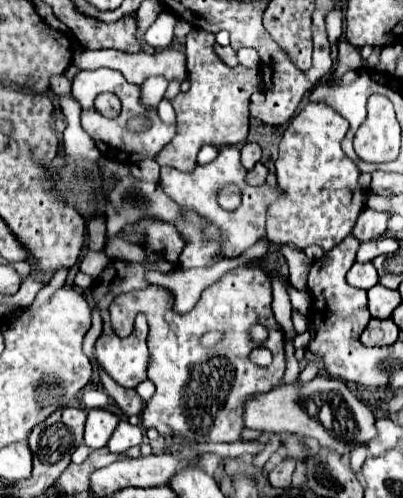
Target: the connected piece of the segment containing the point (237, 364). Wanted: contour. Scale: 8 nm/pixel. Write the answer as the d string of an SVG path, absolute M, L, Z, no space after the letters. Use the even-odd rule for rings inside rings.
M234 268L234 270L226 272L220 280L216 280L212 286L208 286L202 292L198 304L188 314L176 314L172 310L172 298L174 298L174 294L170 290L150 284L144 290L132 290L132 292L120 294L110 304L112 326L121 338L131 334L138 313L144 312L148 318L148 324L150 324L148 346L150 346L152 362L148 368L148 378L154 382L156 392L146 402L146 406L142 410L142 424L146 428L156 428L162 436L180 436L186 442L238 442L238 440L242 440L242 430L244 430L244 420L242 420L244 402L254 394L268 392L268 390L280 386L284 370L286 370L284 332L280 330L280 324L274 320L274 314L272 314L270 280L262 270ZM254 324L262 324L268 330L268 338L264 342L266 342L266 348L274 354L274 362L268 368L260 368L248 360L248 354L256 346L250 338L250 328ZM208 330L222 332L222 340L212 348L204 348L200 344L200 338Z

